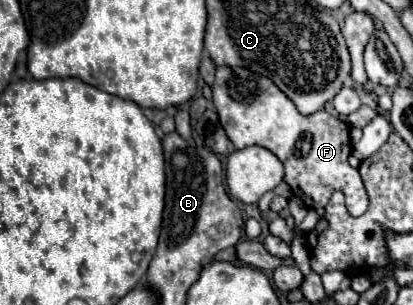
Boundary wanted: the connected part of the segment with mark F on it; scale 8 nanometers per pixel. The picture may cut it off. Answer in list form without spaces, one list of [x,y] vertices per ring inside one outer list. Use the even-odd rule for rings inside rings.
[[[217,66],[213,104],[233,146],[241,150],[257,144],[271,150],[285,166],[283,180],[291,186],[293,194],[305,202],[307,208],[323,208],[331,194],[341,190],[351,216],[361,216],[367,210],[369,198],[359,170],[351,168],[347,162],[351,154],[347,122],[341,122],[327,110],[317,110],[309,116],[303,116],[271,78],[255,74],[249,68]]]

